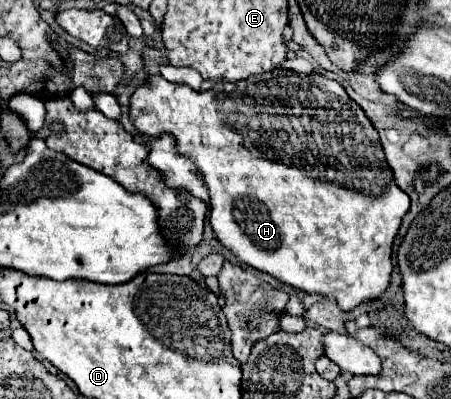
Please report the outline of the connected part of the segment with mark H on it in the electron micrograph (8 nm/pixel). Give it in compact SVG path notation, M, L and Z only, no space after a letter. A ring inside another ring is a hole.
M275 68L271 72L253 74L245 80L239 80L239 82L219 80L209 90L195 92L193 88L189 88L185 84L181 84L181 86L171 84L161 74L155 74L155 76L147 78L143 84L139 84L139 88L131 94L131 98L129 98L129 118L141 134L157 136L157 134L163 134L163 132L171 132L177 138L179 154L191 156L191 160L197 162L197 166L203 170L203 178L207 182L209 194L211 194L209 222L213 220L215 238L227 250L231 250L241 262L257 268L261 272L267 272L267 274L275 276L277 280L281 280L285 284L291 284L291 286L295 286L303 292L333 296L337 300L339 308L345 310L345 312L353 310L361 302L379 298L379 294L385 292L385 288L389 286L389 278L391 278L391 270L393 270L393 266L391 266L393 238L397 236L401 218L409 210L411 200L393 180L393 172L385 162L385 154L383 154L377 130L367 120L363 110L347 96L345 88L339 82L335 82L331 78L325 78L321 74L297 74L297 72L291 72L291 70ZM347 170L353 170L353 184L347 184L347 178L349 178Z

